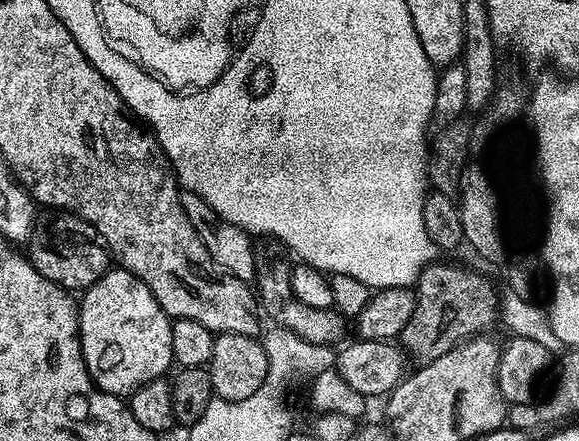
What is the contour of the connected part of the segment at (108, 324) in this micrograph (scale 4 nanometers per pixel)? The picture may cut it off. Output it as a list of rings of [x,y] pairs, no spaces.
[[[108,269],[87,291],[82,292],[79,308],[79,340],[83,346],[85,365],[91,370],[91,379],[103,391],[120,397],[130,396],[149,379],[162,379],[173,367],[172,318],[166,315],[149,285],[141,281],[131,271]]]

